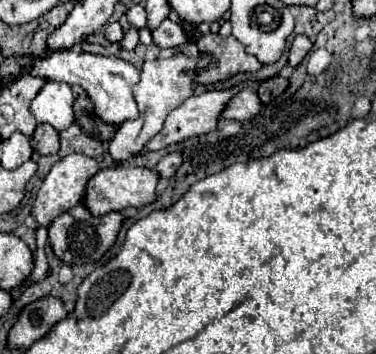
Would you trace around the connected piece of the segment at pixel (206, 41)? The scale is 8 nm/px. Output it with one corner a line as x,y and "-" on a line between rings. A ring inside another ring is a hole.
208,32
198,40
198,48
200,52
214,52
218,58
218,66
212,70
204,68
208,62
200,62
196,70
198,84
214,84
228,80
238,72
258,72
262,68
262,64
252,54
248,54
234,36
224,38
220,34

